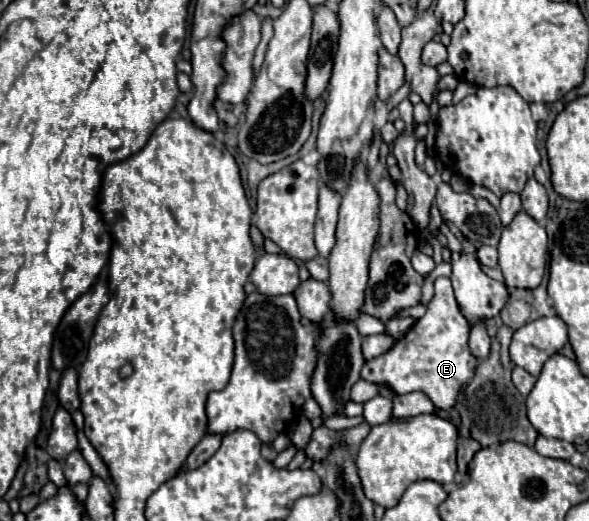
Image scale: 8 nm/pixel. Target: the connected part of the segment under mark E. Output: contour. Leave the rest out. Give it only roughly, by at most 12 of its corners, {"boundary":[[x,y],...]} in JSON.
{"boundary":[[457,300],[425,316],[369,360],[361,378],[455,406],[477,358]]}

